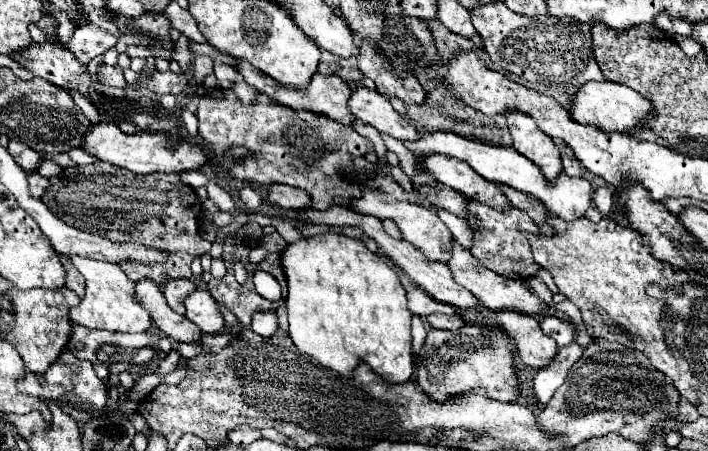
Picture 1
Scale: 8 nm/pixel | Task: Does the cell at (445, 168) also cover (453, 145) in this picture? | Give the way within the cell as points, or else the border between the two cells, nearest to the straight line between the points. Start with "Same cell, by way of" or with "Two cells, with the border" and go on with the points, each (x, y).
Two cells, with the border (422, 158), (438, 154), (450, 156), (451, 159), (458, 159), (468, 164), (480, 176), (483, 176), (483, 179), (497, 185)

